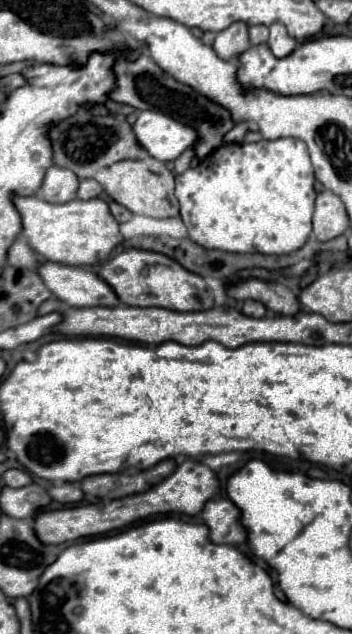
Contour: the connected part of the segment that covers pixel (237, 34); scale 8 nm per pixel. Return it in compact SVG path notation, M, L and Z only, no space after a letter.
M243 22L231 24L227 30L221 30L213 42L213 50L217 52L219 58L237 62L239 56L249 48L249 36L247 36L247 26Z

